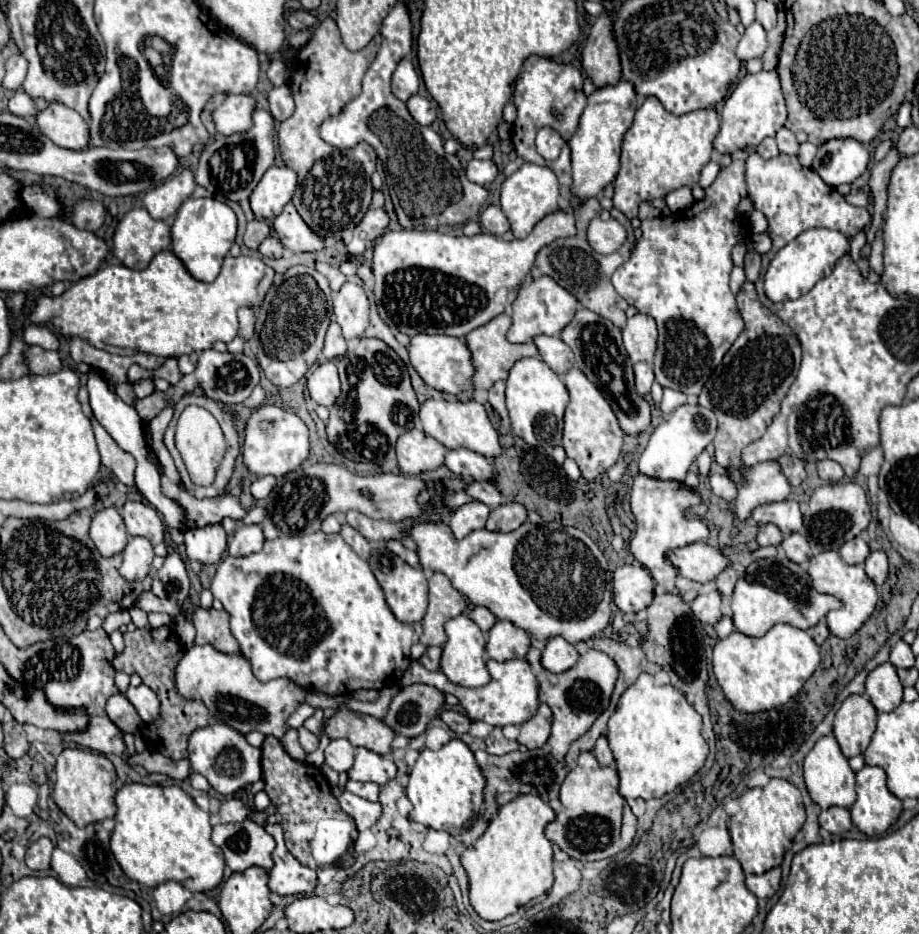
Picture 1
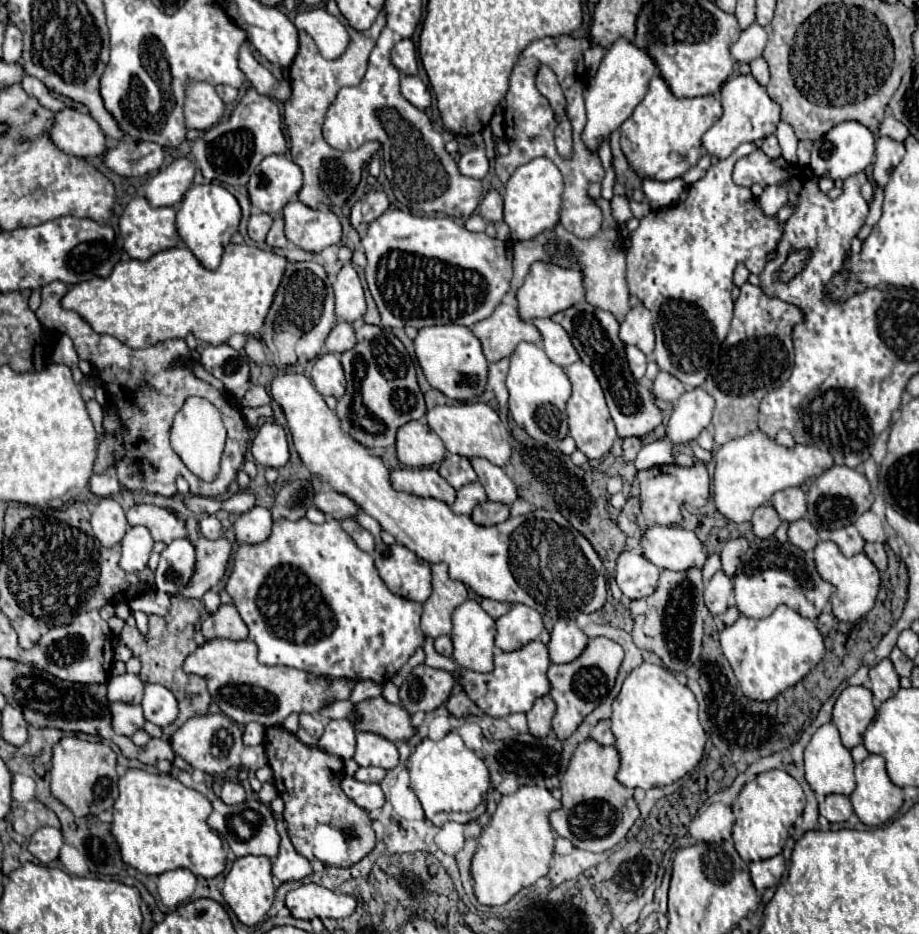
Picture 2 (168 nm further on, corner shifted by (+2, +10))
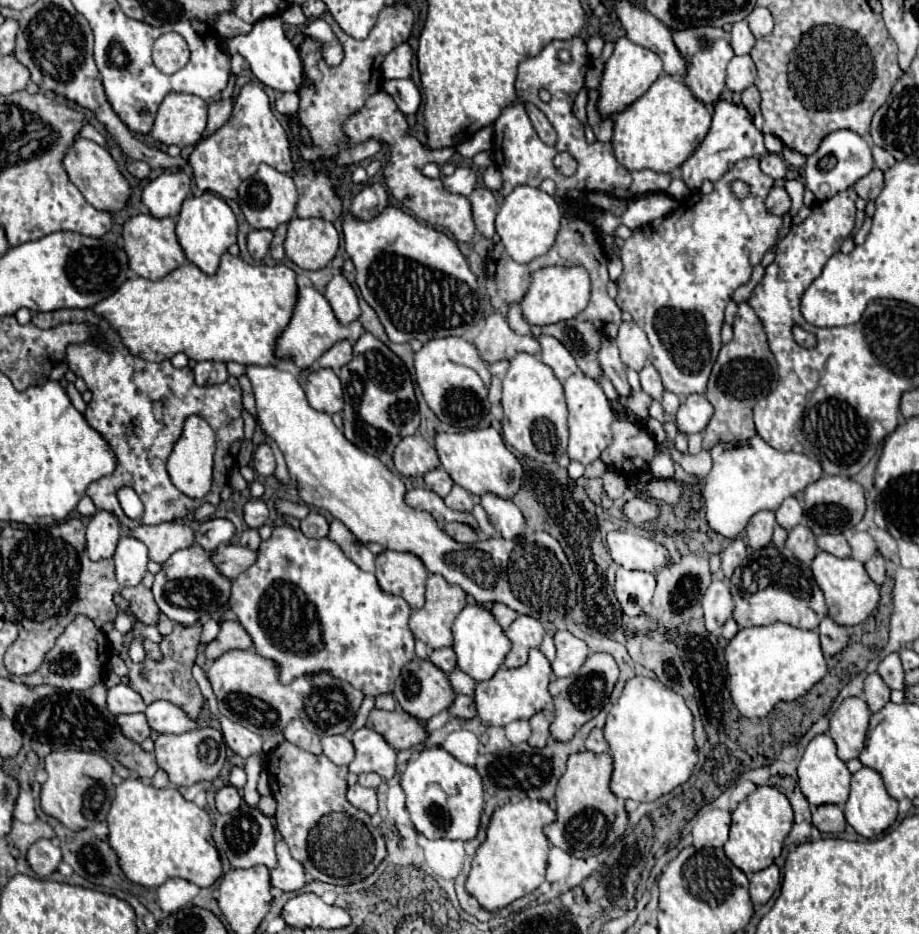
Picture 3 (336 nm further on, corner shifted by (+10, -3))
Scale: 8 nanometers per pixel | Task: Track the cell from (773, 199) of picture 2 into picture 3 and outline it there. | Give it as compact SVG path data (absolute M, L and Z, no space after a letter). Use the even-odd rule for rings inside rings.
M773 187L765 199L765 205L773 215L785 215L791 209L791 197L783 187Z

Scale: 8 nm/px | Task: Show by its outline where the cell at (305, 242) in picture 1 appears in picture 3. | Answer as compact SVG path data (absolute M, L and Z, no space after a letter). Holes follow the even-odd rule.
M291 219L285 239L287 257L301 269L323 269L339 249L339 233L325 219Z

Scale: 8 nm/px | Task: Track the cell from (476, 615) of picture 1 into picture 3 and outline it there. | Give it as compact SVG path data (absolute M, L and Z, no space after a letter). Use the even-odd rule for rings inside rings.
M495 603L493 607L491 607L491 611L493 611L493 615L497 617L497 621L501 623L501 627L503 629L507 629L519 615L513 611L513 609L509 609L507 605L501 605L501 603Z

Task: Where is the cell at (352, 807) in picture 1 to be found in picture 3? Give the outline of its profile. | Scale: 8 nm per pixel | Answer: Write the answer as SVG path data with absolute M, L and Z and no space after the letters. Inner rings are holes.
M359 783L349 787L347 791L347 799L349 803L353 803L355 807L359 807L361 811L367 811L369 815L377 813L377 791L369 789L369 787L361 787Z

